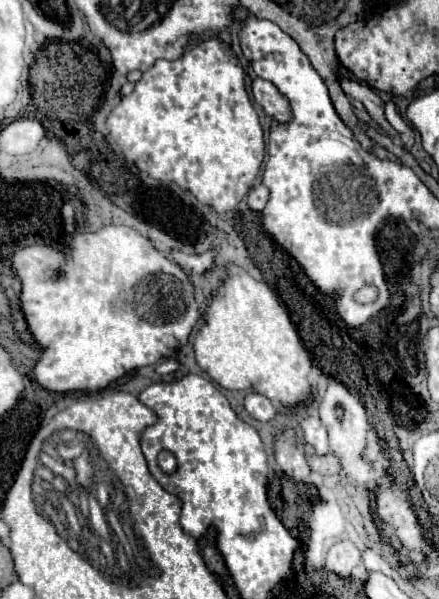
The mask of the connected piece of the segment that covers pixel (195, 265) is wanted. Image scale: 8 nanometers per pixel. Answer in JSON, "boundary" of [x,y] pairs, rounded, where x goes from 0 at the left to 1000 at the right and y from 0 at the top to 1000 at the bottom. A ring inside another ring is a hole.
{"boundary":[[[469,417],[451,427],[433,427],[433,424],[410,424],[410,421],[387,421],[383,431],[392,437],[405,437],[405,444],[415,444],[419,451],[433,451],[442,457],[460,457],[469,454],[478,444],[483,444],[483,434],[487,434],[492,421],[487,417]]]}

